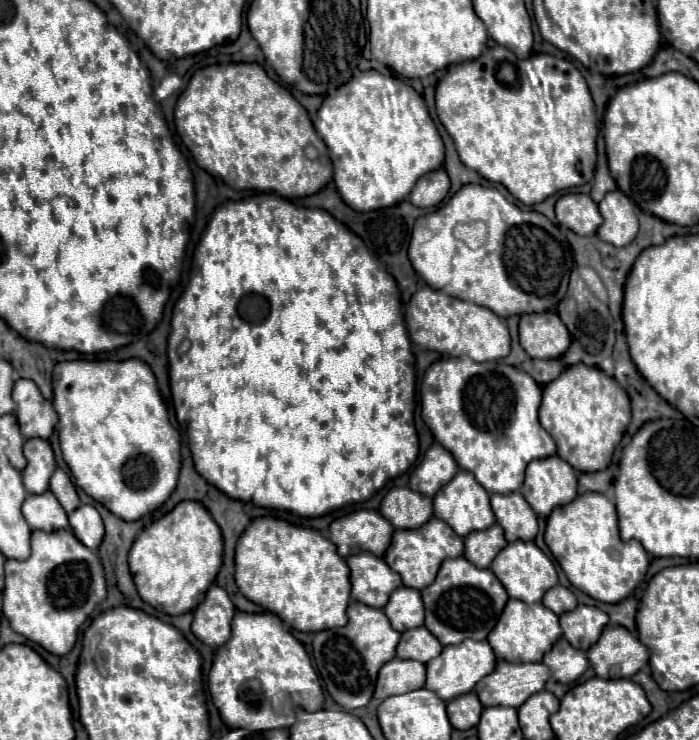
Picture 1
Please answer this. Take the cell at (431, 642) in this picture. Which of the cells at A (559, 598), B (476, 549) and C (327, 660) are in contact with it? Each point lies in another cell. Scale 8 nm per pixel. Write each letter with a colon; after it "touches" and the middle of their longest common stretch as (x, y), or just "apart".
A: apart
B: apart
C: touches (397, 645)

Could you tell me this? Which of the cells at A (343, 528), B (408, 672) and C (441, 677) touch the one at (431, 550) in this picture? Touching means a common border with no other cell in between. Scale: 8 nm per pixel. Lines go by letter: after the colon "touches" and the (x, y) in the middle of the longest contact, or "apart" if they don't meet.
A: touches (388, 544)
B: apart
C: apart

